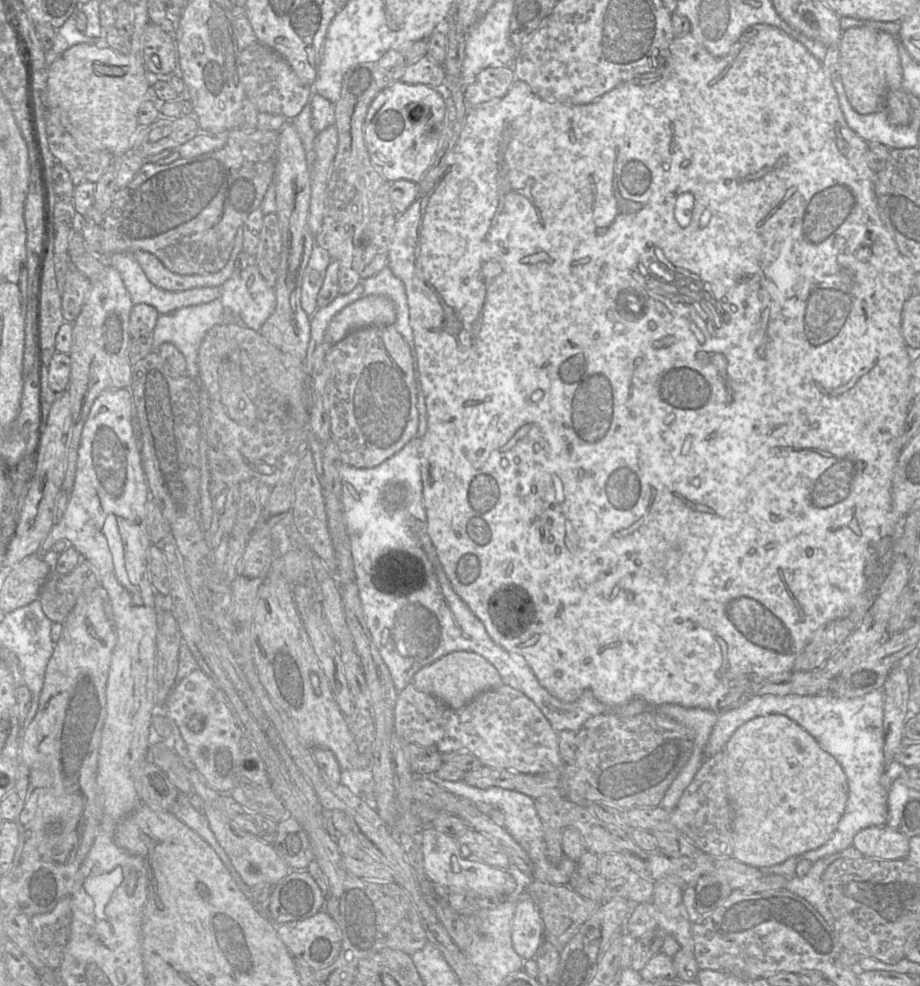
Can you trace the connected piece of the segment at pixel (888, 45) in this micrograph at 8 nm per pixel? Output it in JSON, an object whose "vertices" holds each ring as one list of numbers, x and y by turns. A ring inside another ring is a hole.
{"vertices":[[867,26,852,27,842,32,839,49,841,81,857,113,870,114,883,109,887,93,902,89,902,66,895,36]]}

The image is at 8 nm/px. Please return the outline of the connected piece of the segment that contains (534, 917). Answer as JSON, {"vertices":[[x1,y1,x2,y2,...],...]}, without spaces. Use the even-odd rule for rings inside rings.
{"vertices":[[525,890,518,893,511,924,514,951,525,961,536,957,543,942,543,921,532,897]]}

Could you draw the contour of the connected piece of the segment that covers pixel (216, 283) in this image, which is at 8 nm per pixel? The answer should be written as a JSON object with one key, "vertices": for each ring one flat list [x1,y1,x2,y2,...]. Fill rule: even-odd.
{"vertices":[[240,226,228,262,222,270,213,274,180,275,173,273,156,256,142,250,134,252,134,257,148,280,163,290,185,291,192,288,221,287,234,274,235,260,243,250,243,233,243,226]]}

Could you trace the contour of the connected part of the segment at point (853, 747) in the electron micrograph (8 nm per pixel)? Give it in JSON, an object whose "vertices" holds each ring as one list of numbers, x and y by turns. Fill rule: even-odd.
{"vertices":[[877,689,855,698,840,698,832,694,758,695,737,708,718,714,718,720,704,748,705,758,721,752,733,733,749,720,764,715,780,714,807,731,825,752,836,759,847,777,848,799,832,837,821,847,801,856,792,856,780,864,759,868,764,875,781,875,789,880,795,876,796,865,801,859,814,863,822,857,852,846,855,835,862,829,886,825,889,787,881,782,881,777,886,771,883,755,883,707,883,690]]}

